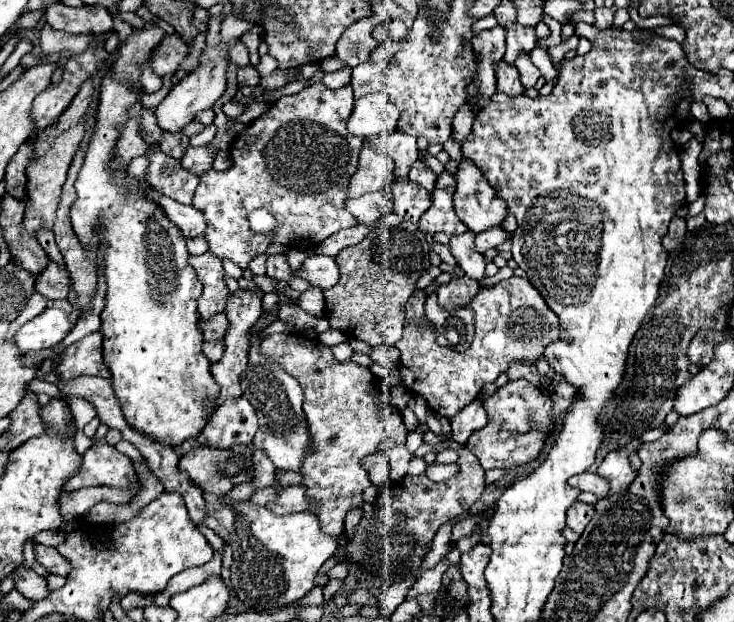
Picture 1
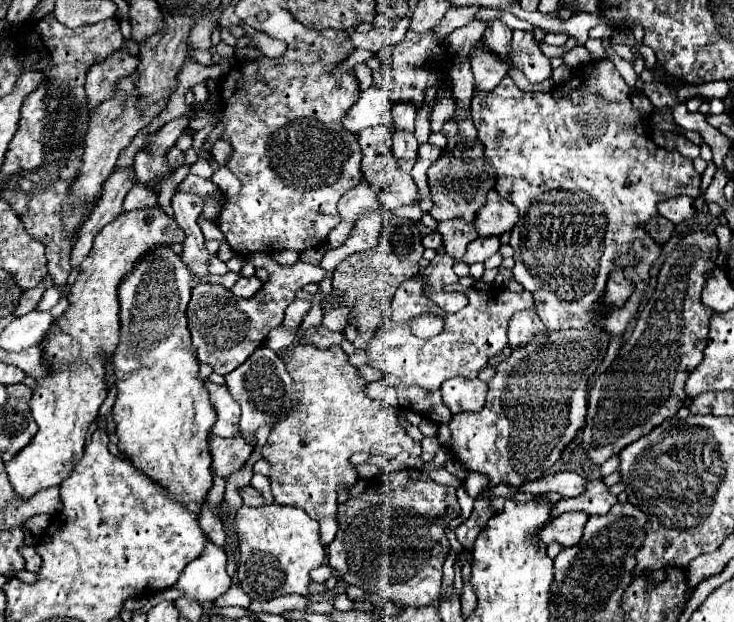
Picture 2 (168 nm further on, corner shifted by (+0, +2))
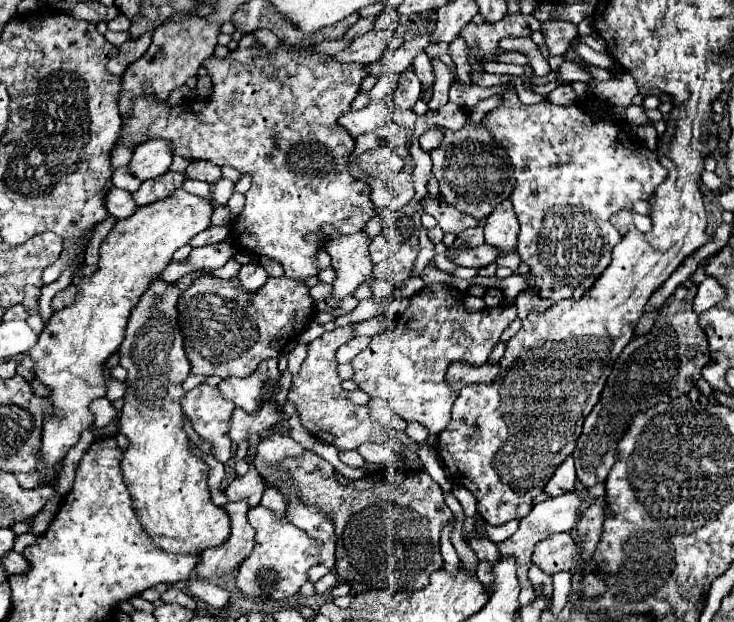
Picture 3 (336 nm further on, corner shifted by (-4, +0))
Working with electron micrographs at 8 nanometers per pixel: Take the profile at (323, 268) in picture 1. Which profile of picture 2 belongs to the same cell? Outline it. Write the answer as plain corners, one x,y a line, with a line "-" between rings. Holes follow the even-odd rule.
254,253
248,259
255,268
263,268
269,273
269,281
249,299
235,297
223,285
211,283
197,283
191,289
191,301
187,305
187,323
193,339
195,357
199,363
207,363
213,367
215,373
227,375
245,363
257,347
261,347
271,329
277,329
285,317
287,305
297,297
295,293
313,281
323,279
323,269
319,265
309,263
295,263
293,267
281,267
271,259
267,253

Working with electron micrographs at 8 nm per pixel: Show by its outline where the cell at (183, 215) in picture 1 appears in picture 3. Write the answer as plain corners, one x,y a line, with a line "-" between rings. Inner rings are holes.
113,187
107,193
107,211
113,217
117,217
117,219
129,217
135,209
137,209
137,205
135,205
135,199
133,199
133,193
117,189
117,187

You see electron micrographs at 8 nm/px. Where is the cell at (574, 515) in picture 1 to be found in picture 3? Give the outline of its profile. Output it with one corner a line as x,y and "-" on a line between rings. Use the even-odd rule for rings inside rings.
557,533
539,541
533,553
533,563
537,563
549,575
575,569
579,563
579,549
573,535

